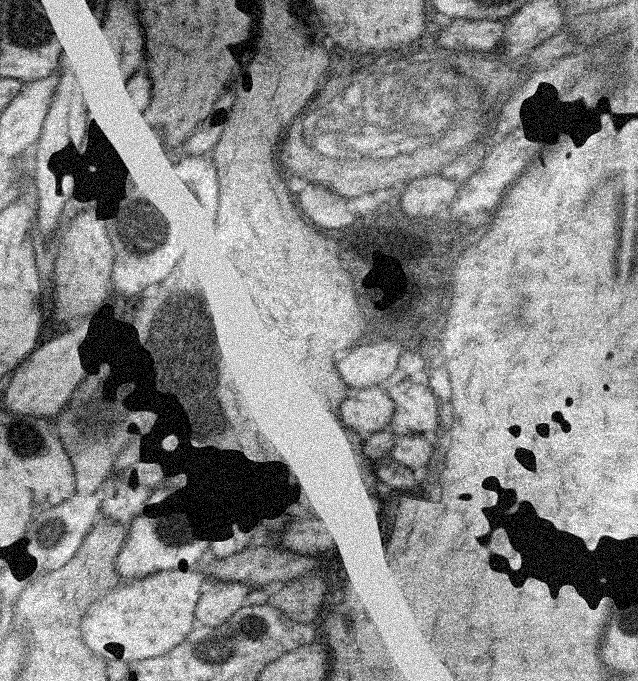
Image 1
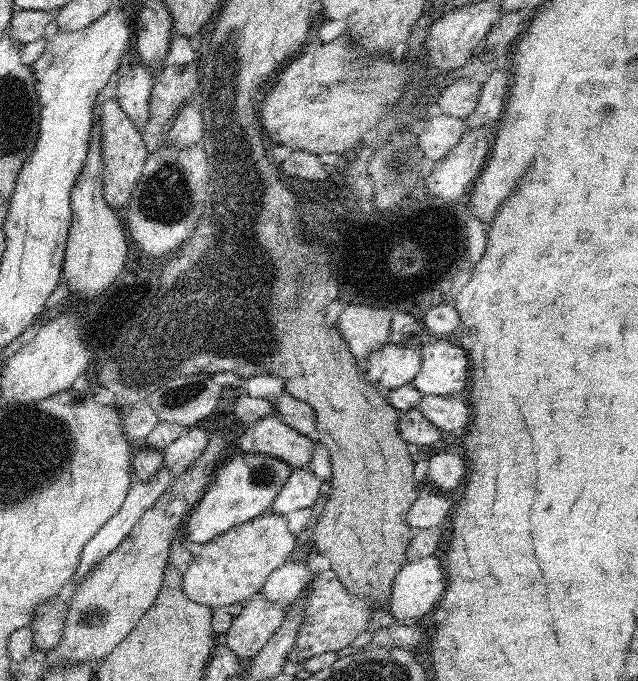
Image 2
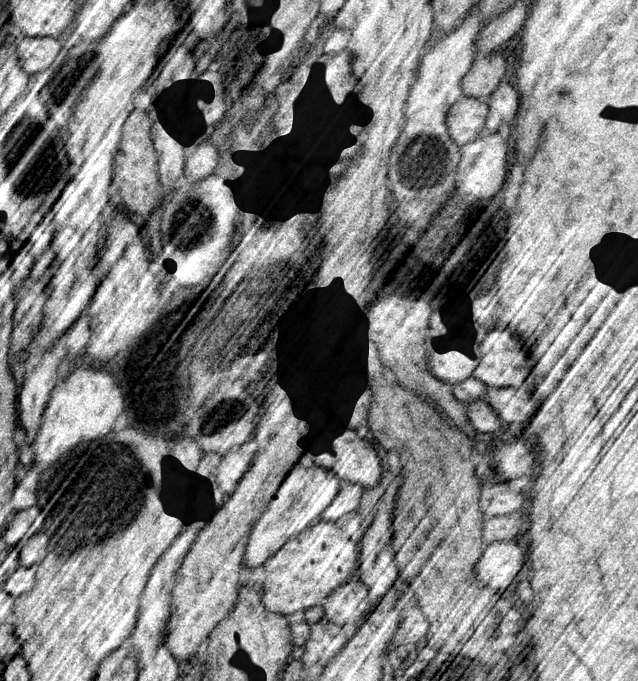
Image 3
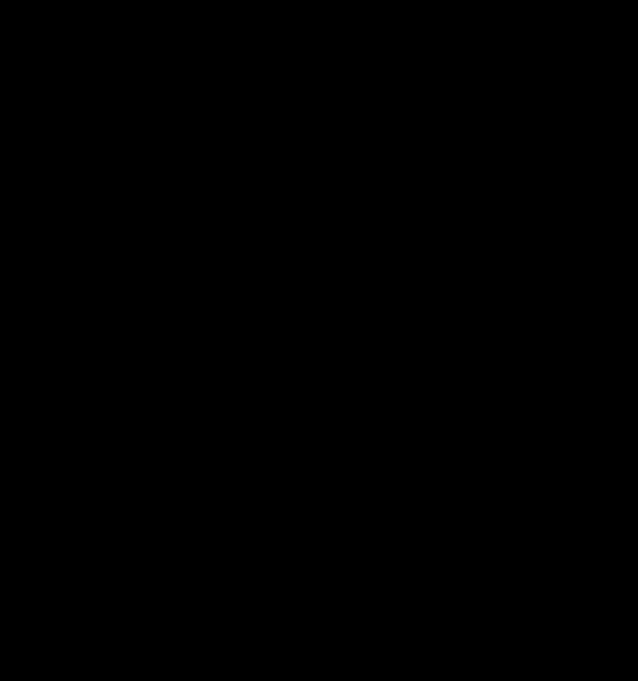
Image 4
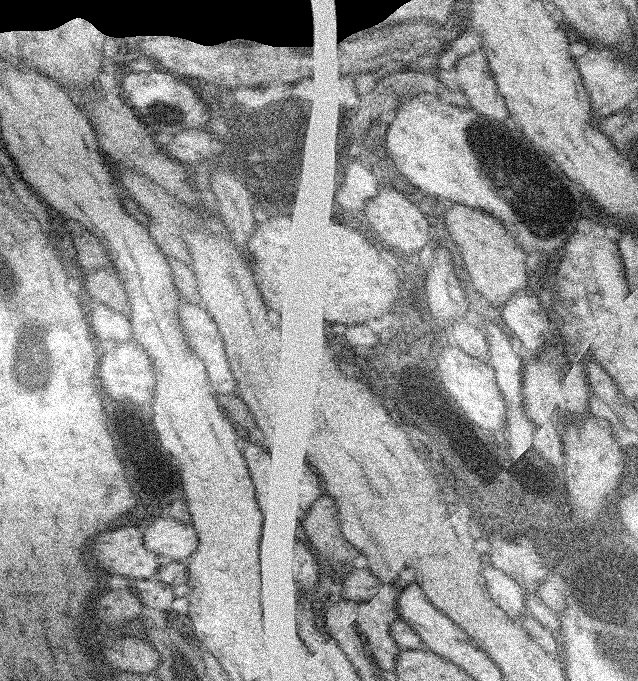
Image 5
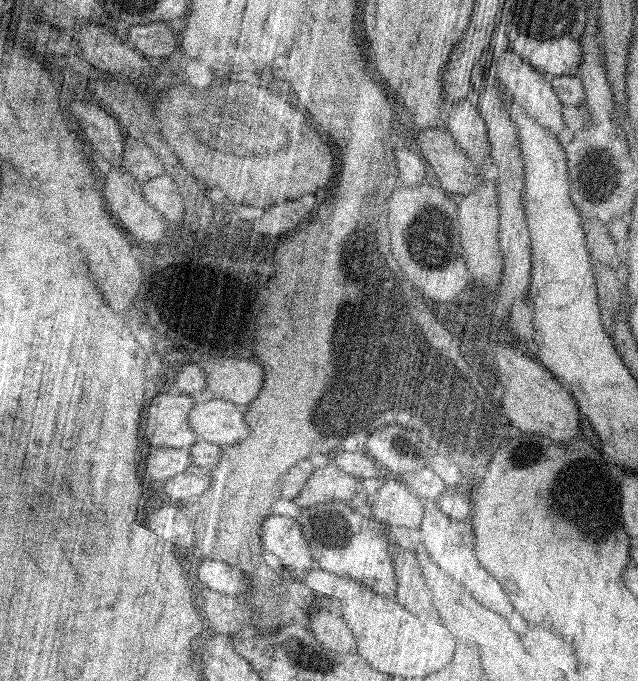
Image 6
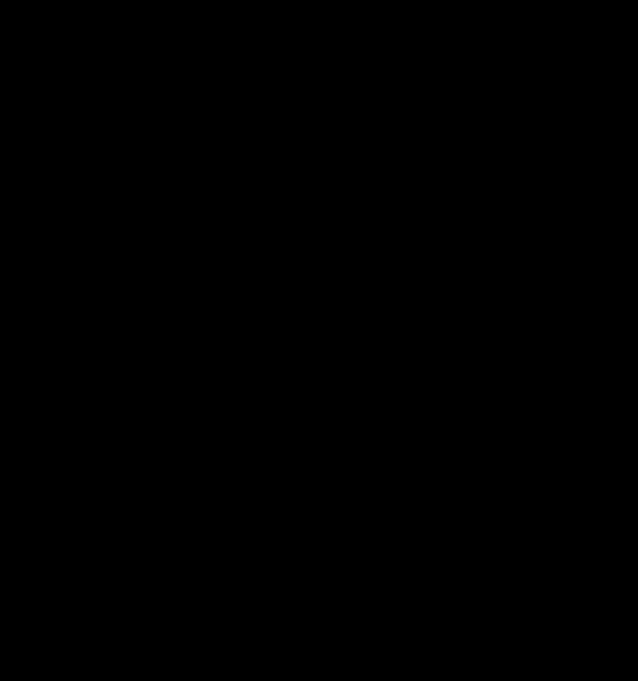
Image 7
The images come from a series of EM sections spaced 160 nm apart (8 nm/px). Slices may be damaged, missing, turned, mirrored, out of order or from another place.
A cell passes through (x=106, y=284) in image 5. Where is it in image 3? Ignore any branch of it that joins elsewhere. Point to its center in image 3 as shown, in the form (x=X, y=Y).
(x=465, y=119)

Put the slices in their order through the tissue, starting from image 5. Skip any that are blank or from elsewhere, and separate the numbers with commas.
5, 3, 2, 6, 1

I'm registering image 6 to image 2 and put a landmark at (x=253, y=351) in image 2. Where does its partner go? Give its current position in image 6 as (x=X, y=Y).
(x=345, y=409)

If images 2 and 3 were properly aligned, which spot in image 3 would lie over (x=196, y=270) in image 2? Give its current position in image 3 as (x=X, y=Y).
(x=233, y=283)

